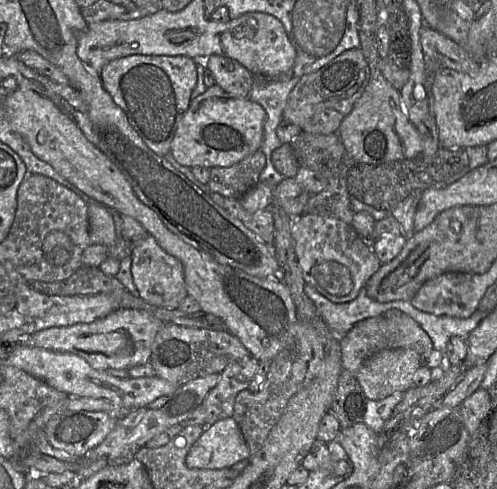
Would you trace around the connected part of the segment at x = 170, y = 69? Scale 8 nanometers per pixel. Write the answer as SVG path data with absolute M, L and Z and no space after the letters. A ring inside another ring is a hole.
M131 55L107 63L100 78L145 145L158 156L170 152L176 128L187 111L197 82L196 62L187 56Z

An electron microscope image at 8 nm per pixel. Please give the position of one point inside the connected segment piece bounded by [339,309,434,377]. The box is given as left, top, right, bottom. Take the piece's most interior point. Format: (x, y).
(393, 329)

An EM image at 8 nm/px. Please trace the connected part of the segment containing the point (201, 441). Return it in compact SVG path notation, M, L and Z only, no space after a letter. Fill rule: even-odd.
M233 417L224 418L204 428L201 436L192 444L185 464L191 469L229 469L234 464L249 460L249 447Z

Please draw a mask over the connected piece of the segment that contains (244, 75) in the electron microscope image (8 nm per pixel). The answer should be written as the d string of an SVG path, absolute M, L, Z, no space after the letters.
M220 55L206 59L207 68L215 82L225 92L240 98L247 98L254 81L254 75L236 60Z

